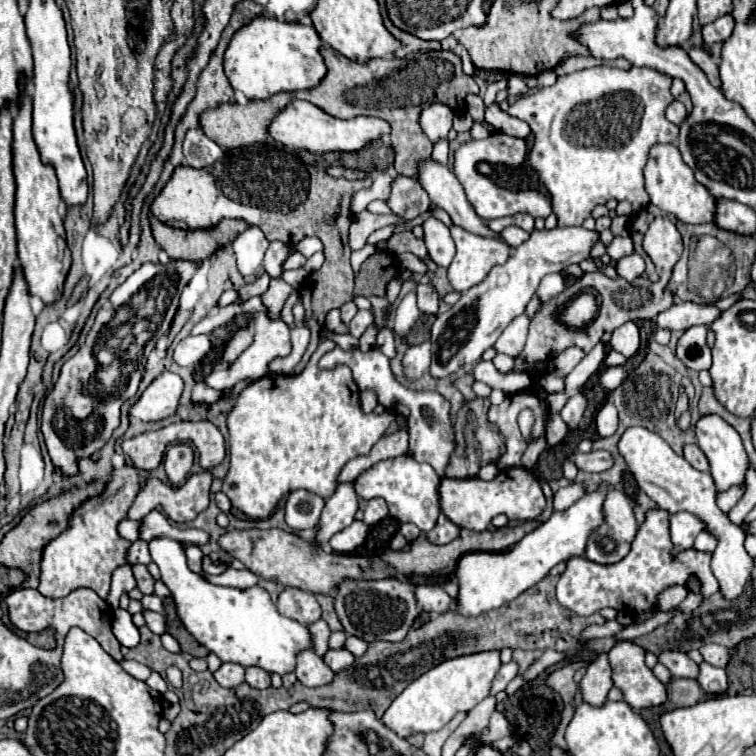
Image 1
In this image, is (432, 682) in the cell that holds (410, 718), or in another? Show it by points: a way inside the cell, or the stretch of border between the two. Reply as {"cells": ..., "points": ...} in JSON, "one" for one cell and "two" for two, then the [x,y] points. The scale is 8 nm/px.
{"cells":"one","points":[[422,700]]}

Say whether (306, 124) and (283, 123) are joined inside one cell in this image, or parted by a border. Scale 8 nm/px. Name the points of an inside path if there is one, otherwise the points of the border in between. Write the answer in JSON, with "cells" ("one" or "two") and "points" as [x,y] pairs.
{"cells":"one","points":[[295,119]]}

